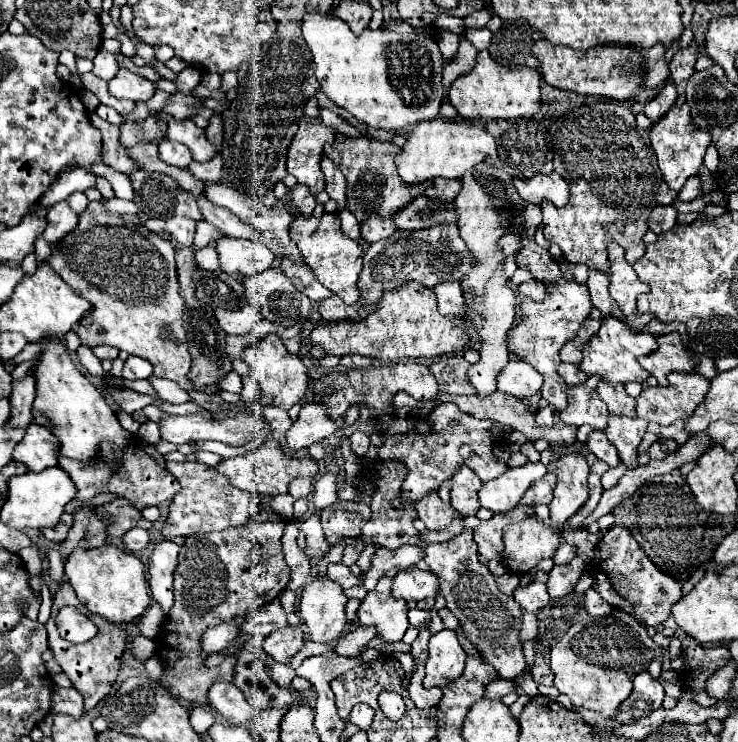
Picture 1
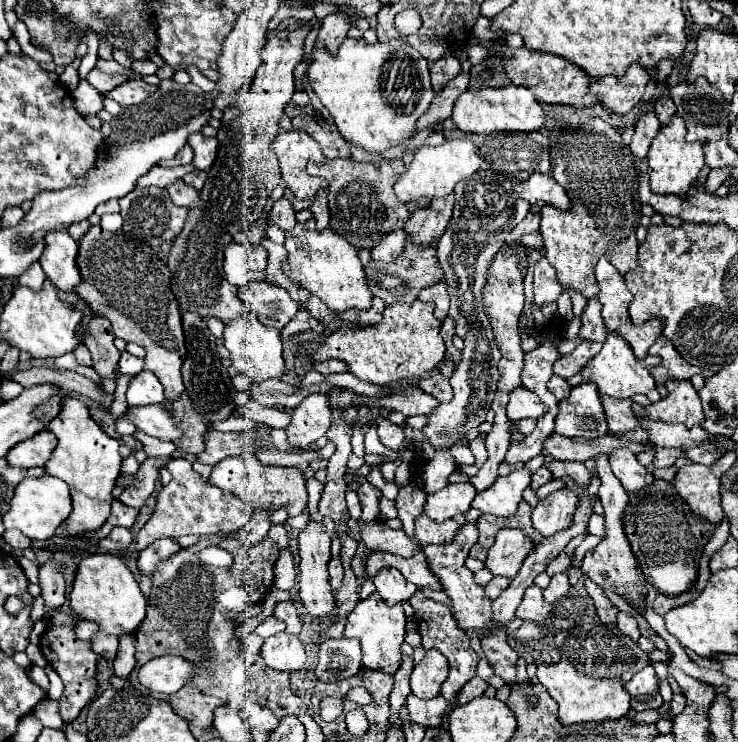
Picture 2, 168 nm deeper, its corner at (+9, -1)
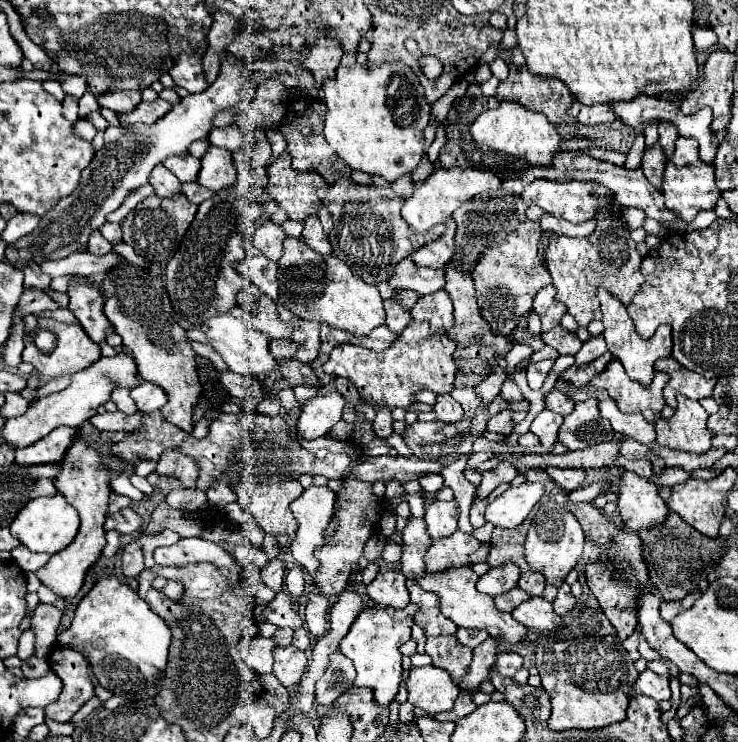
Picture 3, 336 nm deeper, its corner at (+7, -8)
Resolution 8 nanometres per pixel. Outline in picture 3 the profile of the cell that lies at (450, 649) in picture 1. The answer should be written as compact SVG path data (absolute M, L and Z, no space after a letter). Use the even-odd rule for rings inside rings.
M434 665L410 667L406 689L408 701L414 707L424 709L428 715L450 711L456 697L460 695L460 689L452 681L452 677L444 669L438 669Z

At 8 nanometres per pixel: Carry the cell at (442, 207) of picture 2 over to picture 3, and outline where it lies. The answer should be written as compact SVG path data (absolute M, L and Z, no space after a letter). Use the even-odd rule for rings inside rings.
M450 219L446 221L446 233L438 239L426 245L426 249L418 249L418 253L412 253L412 261L416 267L430 267L430 269L444 269L450 265L454 255L454 233L456 223Z

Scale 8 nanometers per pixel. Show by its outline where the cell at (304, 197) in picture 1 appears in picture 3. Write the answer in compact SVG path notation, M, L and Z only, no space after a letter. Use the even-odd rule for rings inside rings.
M266 221L264 225L260 225L252 237L250 237L250 245L256 247L262 255L266 255L272 261L278 261L282 257L282 243L284 243L286 235L282 231L280 225L274 225L270 221Z

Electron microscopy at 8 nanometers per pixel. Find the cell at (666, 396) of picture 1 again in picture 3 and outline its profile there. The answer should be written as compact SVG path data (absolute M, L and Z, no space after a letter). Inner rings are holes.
M678 397L674 417L656 421L656 443L660 447L702 455L710 449L712 439L706 421L708 413L698 401Z

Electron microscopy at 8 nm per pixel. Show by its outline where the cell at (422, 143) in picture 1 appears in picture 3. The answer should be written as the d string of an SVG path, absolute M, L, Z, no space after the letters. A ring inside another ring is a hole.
M440 167L424 183L420 183L416 187L414 195L408 201L404 201L402 217L416 233L426 233L434 225L444 223L462 203L466 203L474 197L480 197L486 191L496 191L498 187L500 187L500 179L490 170L460 169L460 167L444 169L444 167Z

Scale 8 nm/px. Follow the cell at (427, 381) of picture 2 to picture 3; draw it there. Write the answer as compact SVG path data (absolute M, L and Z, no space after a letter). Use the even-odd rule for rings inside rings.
M438 395L438 403L434 405L434 413L436 413L434 421L446 423L446 425L458 423L462 419L462 415L464 415L460 403L454 401L450 395Z

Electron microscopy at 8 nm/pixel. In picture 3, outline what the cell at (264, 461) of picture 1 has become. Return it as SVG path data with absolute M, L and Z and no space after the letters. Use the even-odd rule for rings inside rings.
M286 481L278 485L242 483L234 485L232 491L264 533L280 537L296 531L298 523L290 513L290 503L304 491L298 481Z

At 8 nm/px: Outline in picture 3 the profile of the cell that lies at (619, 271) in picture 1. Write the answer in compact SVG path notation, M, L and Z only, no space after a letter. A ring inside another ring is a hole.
M598 291L596 293L598 301L600 301L600 311L602 311L602 323L604 323L604 339L608 343L608 351L618 359L622 361L626 373L630 379L638 381L642 387L650 387L652 379L654 379L654 363L660 359L660 357L670 357L672 355L672 329L670 325L660 325L656 335L650 337L650 339L642 339L636 329L634 329L634 323L626 311L626 307L616 299L616 297L610 297L610 293L606 291Z

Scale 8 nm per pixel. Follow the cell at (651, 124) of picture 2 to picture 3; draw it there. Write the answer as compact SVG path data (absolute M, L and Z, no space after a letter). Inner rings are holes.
M654 145L650 149L646 149L644 159L642 159L642 171L646 175L646 179L650 183L654 183L654 187L658 191L662 191L662 177L664 177L664 153L660 149L660 145Z

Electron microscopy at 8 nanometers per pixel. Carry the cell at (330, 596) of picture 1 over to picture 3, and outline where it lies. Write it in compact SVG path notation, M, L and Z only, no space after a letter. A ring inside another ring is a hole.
M308 487L296 501L292 501L290 509L298 521L296 539L290 543L292 557L300 563L310 575L314 575L318 561L314 557L314 549L324 545L324 529L328 527L334 515L336 493L324 487Z

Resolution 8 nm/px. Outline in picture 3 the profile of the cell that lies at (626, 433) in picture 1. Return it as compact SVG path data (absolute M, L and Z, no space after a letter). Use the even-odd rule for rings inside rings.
M626 471L622 475L618 509L624 525L632 531L664 525L670 513L670 509L658 495L658 487L646 477L638 477L632 471Z

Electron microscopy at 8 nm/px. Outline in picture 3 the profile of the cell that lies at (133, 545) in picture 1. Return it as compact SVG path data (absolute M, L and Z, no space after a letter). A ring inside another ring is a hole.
M106 531L106 547L104 557L114 557L120 551L120 533L118 531Z

